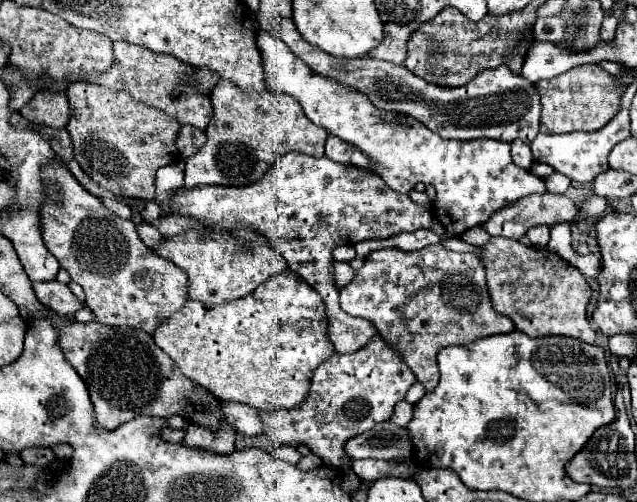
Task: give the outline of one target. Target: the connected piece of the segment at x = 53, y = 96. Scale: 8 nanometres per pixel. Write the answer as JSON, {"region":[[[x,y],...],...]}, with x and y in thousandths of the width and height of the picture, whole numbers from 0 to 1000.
{"region":[[[60,181],[47,205],[41,205],[31,221],[35,233],[41,233],[53,249],[72,249],[85,257],[97,257],[107,245],[110,233],[110,209],[104,185],[78,185],[78,181]]]}

